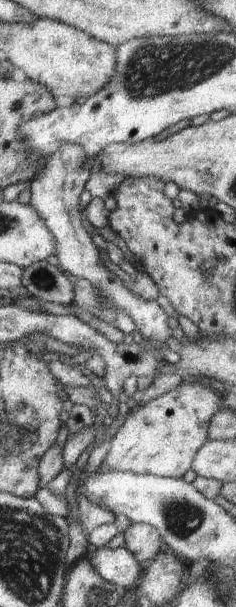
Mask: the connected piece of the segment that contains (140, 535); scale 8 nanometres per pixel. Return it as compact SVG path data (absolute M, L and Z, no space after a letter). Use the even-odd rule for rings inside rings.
M128 522L120 531L125 536L124 547L129 549L137 562L154 559L159 554L162 538L154 526Z

